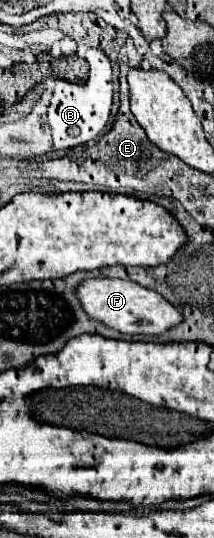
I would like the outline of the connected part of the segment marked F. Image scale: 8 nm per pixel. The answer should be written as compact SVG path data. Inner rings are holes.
M108 277L86 279L78 287L78 299L82 301L82 307L86 309L86 313L90 313L90 317L102 321L104 325L120 333L162 335L164 331L184 321L182 313L172 303L168 303L160 293L146 289L136 281L122 281L122 279L108 279Z

